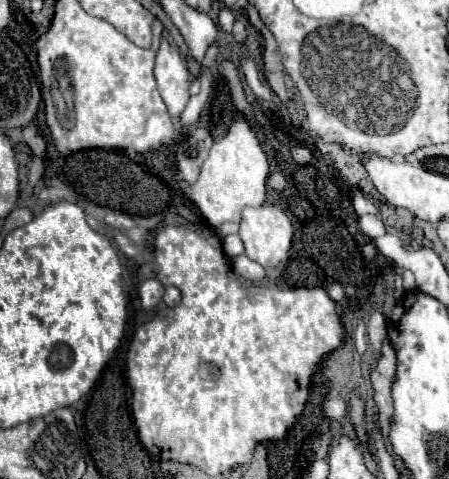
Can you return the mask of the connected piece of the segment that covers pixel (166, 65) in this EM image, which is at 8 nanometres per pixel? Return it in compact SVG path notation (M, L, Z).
M161 42L155 62L155 80L171 116L181 116L189 100L189 70L169 42Z

